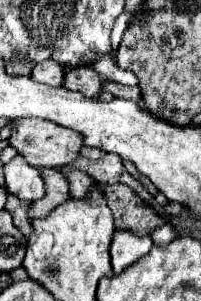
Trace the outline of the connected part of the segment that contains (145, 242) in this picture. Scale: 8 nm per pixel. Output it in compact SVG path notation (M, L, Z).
M115 230L111 240L111 264L113 272L121 274L129 264L145 256L153 246L153 240L149 234L137 236L127 230Z

